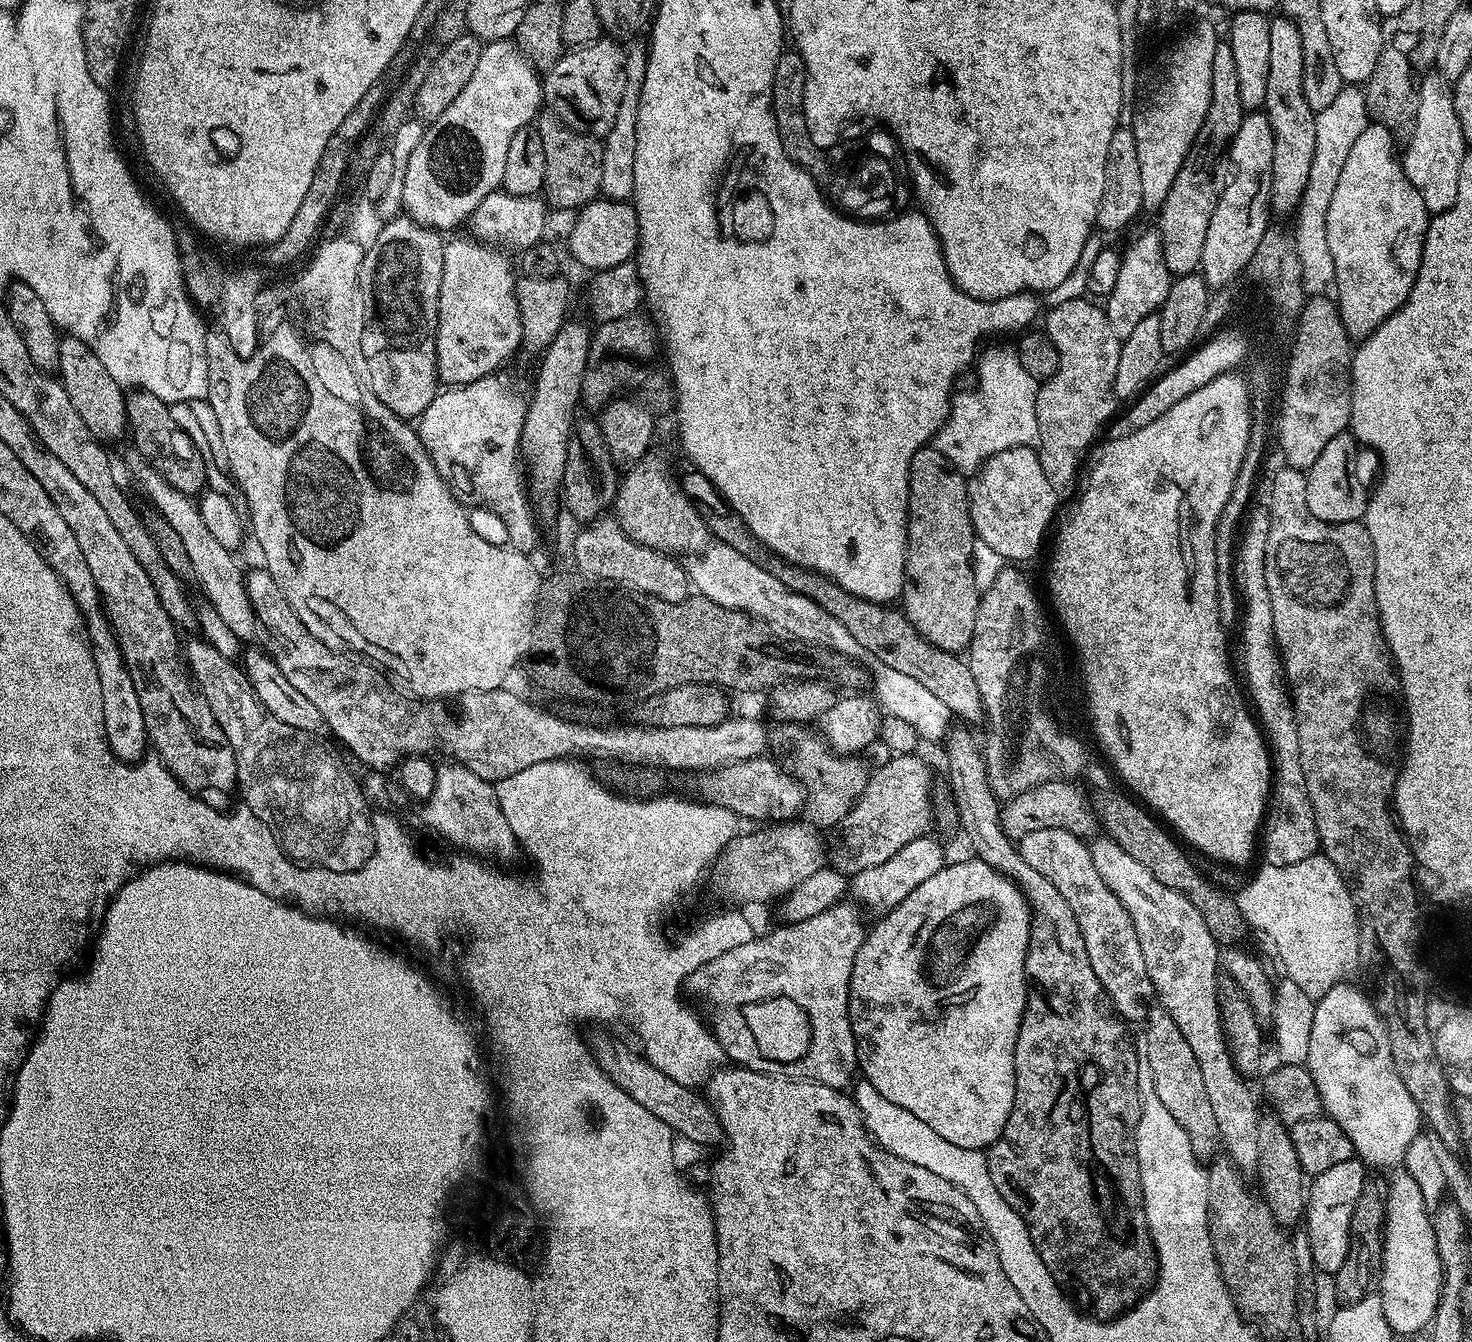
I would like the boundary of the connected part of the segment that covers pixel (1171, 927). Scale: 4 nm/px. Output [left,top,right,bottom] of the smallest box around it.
[1090,838,1258,1173]

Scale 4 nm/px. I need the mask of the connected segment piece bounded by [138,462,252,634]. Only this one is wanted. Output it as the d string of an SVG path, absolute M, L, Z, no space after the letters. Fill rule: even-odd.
M142 462L138 468L138 476L142 488L153 509L166 518L166 522L182 539L187 557L190 558L193 575L197 576L207 598L214 606L223 624L236 634L246 634L252 623L252 609L245 585L244 570L238 566L230 550L222 546L206 527L195 501L170 486L157 469L149 463Z

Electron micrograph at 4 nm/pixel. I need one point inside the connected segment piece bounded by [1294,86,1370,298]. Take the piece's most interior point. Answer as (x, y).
(1337, 126)

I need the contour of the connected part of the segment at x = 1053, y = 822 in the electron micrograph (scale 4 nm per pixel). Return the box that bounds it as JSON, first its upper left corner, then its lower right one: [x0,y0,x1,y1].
[1000,778,1098,842]

